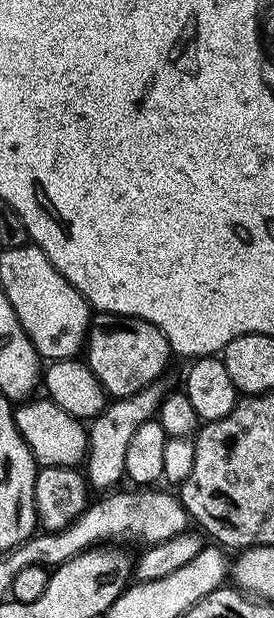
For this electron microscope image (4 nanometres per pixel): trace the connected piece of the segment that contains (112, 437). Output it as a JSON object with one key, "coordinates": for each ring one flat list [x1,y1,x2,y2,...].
{"coordinates":[[157,382,155,384,151,384,150,386,146,386,142,390,138,390,138,394,130,394,129,396,121,396,119,398,113,399,111,403,105,407,103,412,100,412,99,414,96,415,96,417,90,422,90,427,87,429,87,434,88,434,88,455,86,457,86,465,88,464,88,468,86,467,86,479,91,485,93,489,96,488,108,488,111,489,113,486,111,484,116,484,122,477,125,475,124,471,124,459,126,458,126,450,130,446,130,438,134,438,134,434,138,430,138,426,142,426,147,420,153,419,159,413,160,410,160,404,162,401,164,401,165,395,166,395,166,388,163,388,163,383]]}

